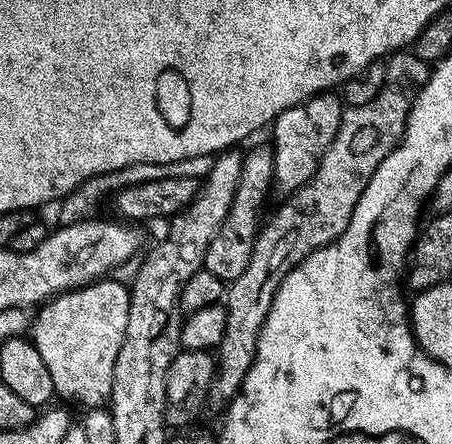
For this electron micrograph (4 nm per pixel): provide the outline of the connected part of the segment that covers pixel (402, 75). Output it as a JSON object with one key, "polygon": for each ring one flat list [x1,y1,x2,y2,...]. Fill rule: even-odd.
{"polygon":[[411,50,394,53,386,65,390,82,377,98,373,98,373,102,365,102,365,106,344,107,341,126,329,150,325,150,317,174,284,199,287,201,276,210,271,224,264,223,260,227,245,274,230,281,225,292,225,338,221,338,217,349,215,381,207,392,208,409,222,413,242,389,243,379,255,361,261,326,269,314,269,306,273,306,281,282,310,252,318,252,336,240,345,226,349,226,349,218,353,218,353,210,369,178,373,178,380,162,403,139,411,101,416,91,427,83,432,69]]}

